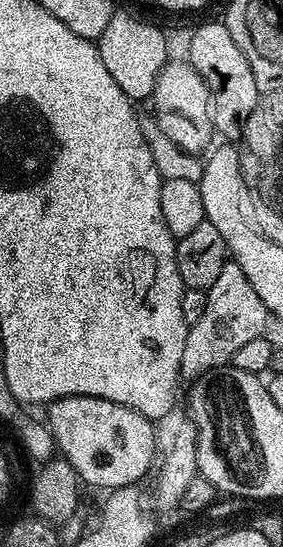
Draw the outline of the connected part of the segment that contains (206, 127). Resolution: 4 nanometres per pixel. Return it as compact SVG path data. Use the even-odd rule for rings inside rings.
M187 61L165 63L152 90L150 107L162 133L166 133L166 137L170 137L170 141L174 141L174 145L178 145L184 151L200 153L207 145L208 138L214 135L212 97L208 94L208 86Z

